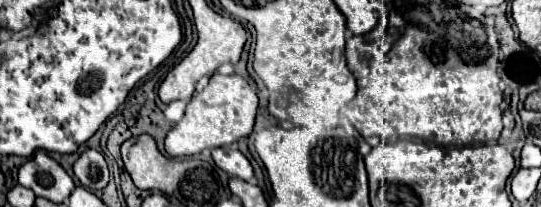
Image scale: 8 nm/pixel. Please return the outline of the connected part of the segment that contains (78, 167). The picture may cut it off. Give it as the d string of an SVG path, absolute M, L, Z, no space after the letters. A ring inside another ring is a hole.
M87 149L73 165L73 173L75 177L81 181L81 185L89 191L101 191L107 187L109 183L109 169L105 163L105 157L95 151L95 149Z

